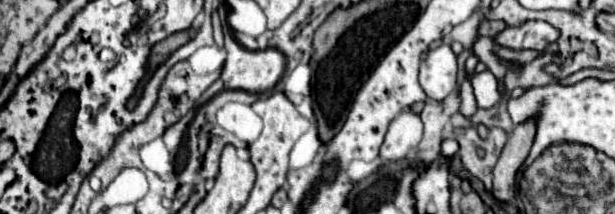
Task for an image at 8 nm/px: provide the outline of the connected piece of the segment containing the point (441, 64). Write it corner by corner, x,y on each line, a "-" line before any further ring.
440,45
420,63
420,87
430,99
440,101
456,89
456,71
456,55
450,45

